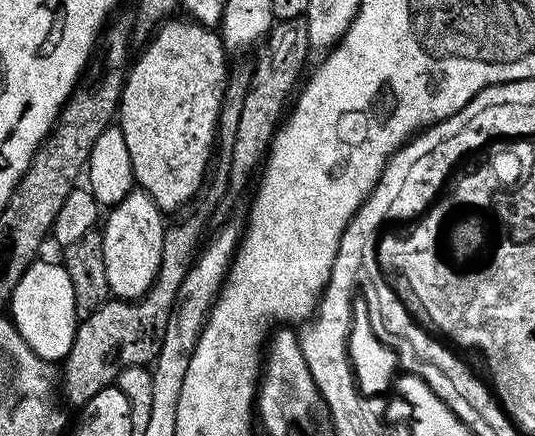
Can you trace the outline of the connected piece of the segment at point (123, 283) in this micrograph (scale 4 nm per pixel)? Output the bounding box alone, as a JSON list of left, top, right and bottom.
[101,191,164,298]

